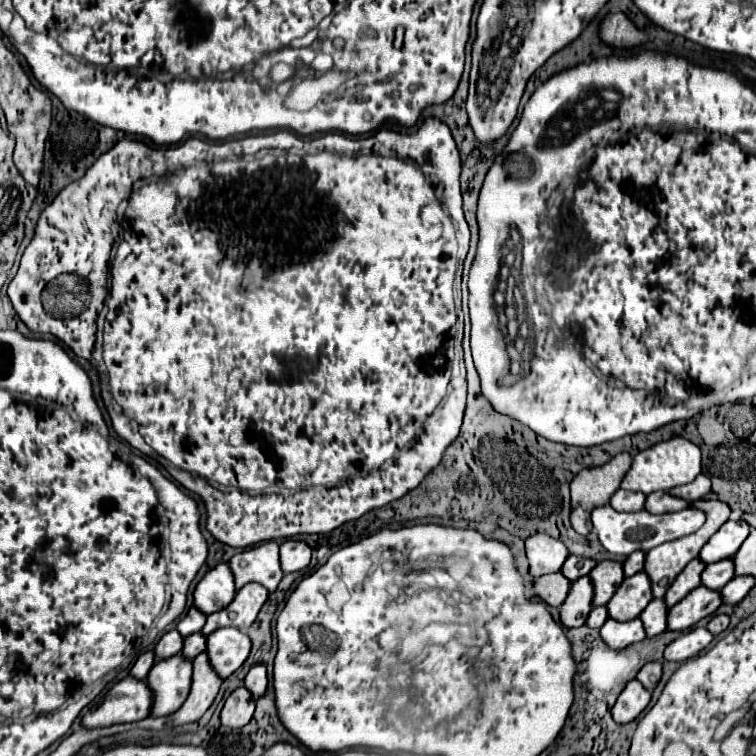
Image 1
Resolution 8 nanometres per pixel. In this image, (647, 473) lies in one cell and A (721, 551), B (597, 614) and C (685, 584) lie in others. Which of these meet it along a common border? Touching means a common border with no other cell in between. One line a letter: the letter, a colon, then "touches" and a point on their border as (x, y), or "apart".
A: apart
B: apart
C: apart

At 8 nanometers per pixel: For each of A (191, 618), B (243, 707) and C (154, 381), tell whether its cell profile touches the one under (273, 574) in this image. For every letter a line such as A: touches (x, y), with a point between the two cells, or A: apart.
A: apart
B: apart
C: touches (259, 542)

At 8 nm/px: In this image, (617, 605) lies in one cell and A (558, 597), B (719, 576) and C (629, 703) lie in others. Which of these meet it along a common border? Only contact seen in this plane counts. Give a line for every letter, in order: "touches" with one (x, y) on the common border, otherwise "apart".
A: apart
B: apart
C: apart

